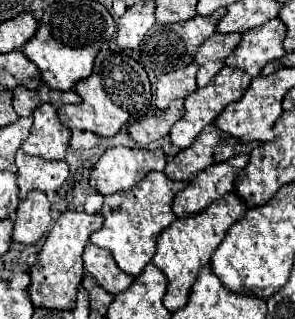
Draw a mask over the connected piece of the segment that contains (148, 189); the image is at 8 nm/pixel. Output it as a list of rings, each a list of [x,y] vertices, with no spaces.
[[[149,172],[135,188],[105,196],[101,208],[101,216],[105,218],[105,222],[101,230],[91,234],[91,244],[109,250],[125,274],[137,276],[155,256],[159,234],[177,218],[171,210],[171,204],[175,194],[185,186],[187,182],[169,180],[163,172]]]

